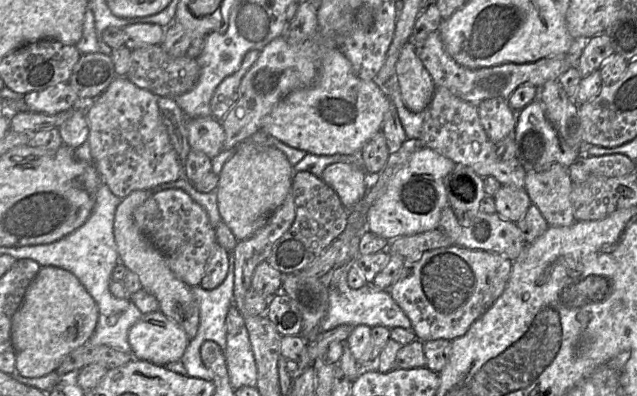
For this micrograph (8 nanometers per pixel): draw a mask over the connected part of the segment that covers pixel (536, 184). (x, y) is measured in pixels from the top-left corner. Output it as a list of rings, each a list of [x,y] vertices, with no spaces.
[[[555,163],[542,172],[528,171],[524,188],[548,226],[567,227],[576,221],[570,199],[572,181],[567,167]]]

